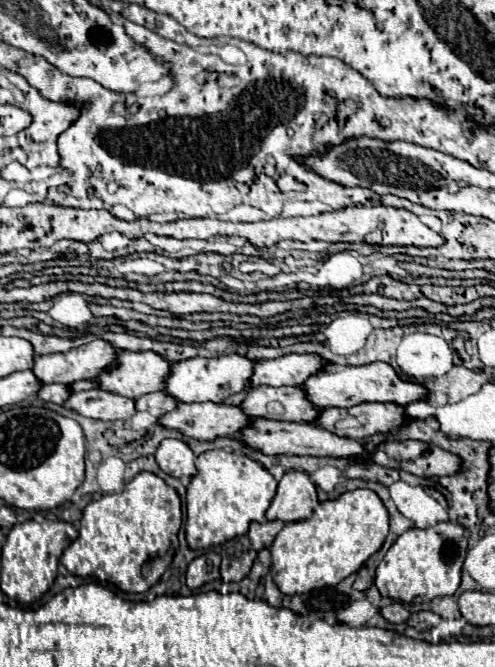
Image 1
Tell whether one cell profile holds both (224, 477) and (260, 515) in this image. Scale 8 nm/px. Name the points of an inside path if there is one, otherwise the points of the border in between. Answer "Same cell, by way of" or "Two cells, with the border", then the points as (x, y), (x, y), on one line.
Same cell, by way of (230, 495)

